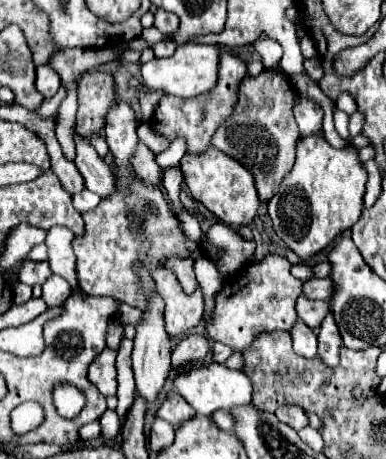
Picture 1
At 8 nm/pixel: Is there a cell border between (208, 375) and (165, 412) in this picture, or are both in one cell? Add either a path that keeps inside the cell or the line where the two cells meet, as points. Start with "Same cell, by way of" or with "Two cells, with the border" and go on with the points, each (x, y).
Two cells, with the border (173, 388), (177, 392), (179, 392), (179, 394), (181, 394), (181, 396), (185, 398), (185, 400), (195, 409), (196, 415)

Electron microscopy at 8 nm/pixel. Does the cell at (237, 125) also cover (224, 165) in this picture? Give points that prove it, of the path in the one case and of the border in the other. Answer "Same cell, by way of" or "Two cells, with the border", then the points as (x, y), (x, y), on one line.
Two cells, with the border (212, 145), (217, 150), (221, 150), (221, 152), (231, 156), (231, 158), (238, 159), (253, 174), (260, 201)

